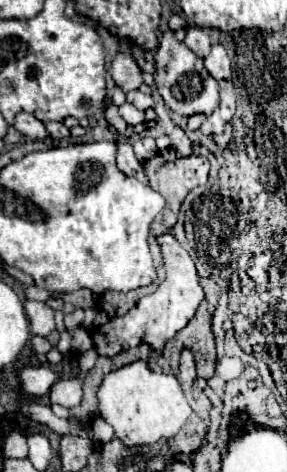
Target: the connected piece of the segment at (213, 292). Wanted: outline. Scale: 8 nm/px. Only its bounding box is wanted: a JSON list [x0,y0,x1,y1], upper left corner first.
[164,281,218,379]

